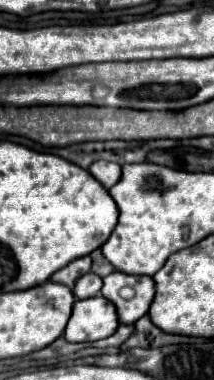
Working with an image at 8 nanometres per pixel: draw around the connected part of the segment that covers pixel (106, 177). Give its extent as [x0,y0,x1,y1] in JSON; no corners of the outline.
[89,161,121,189]

